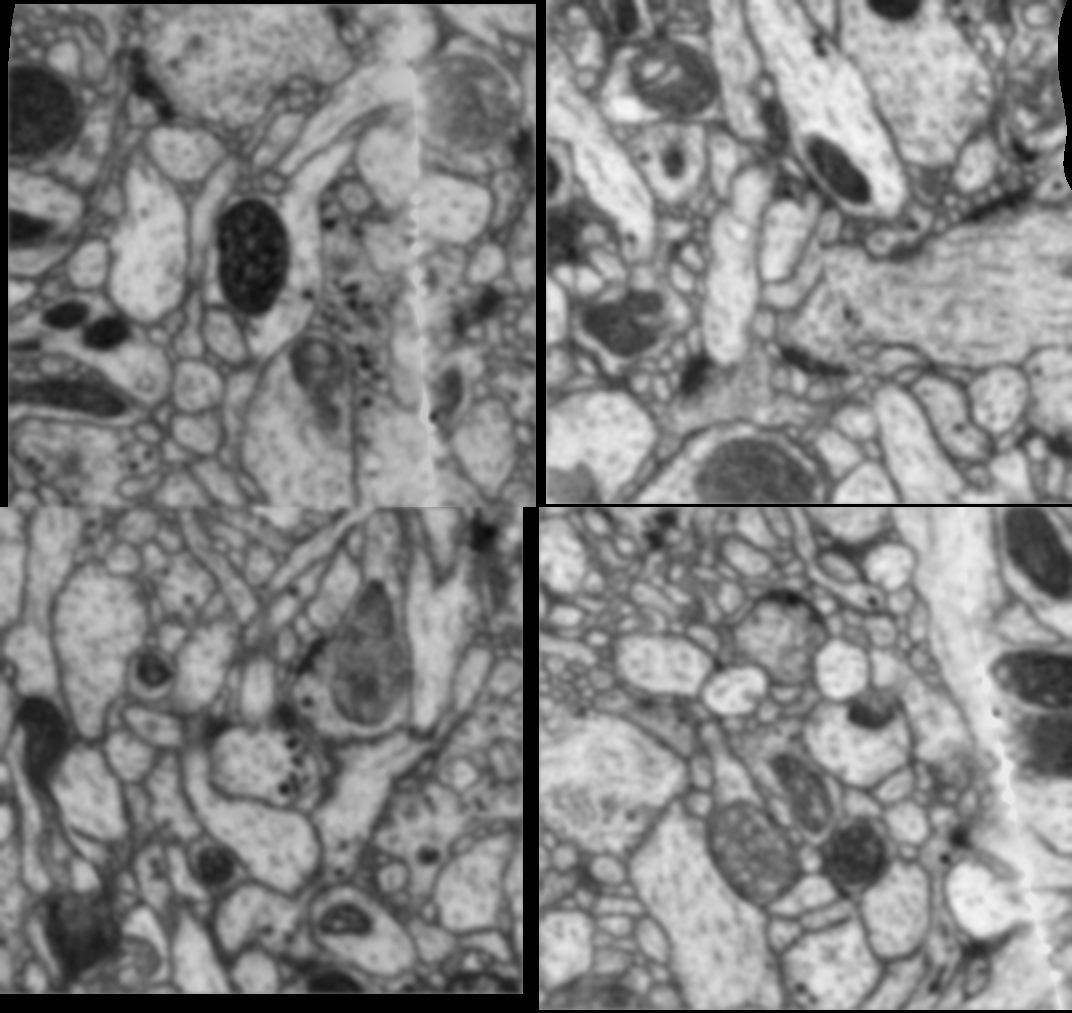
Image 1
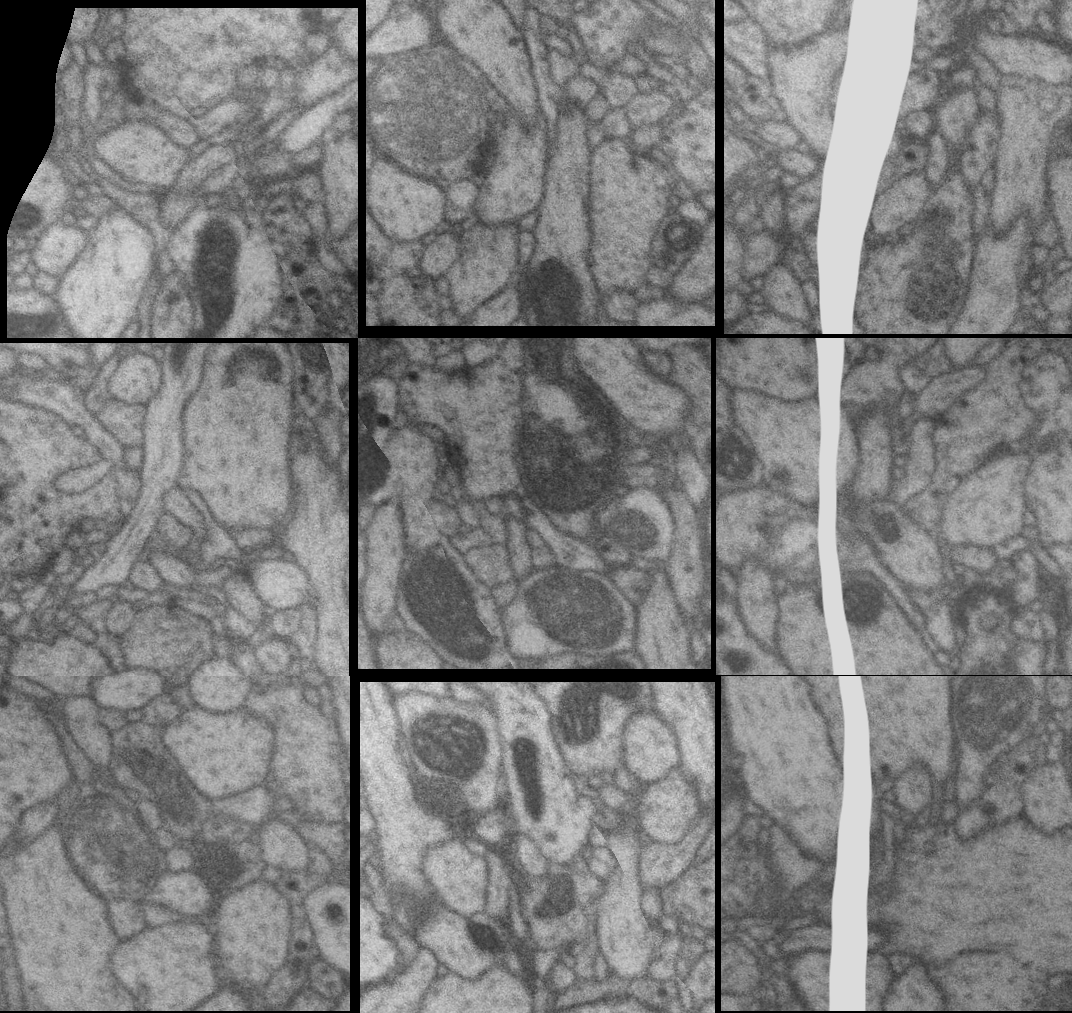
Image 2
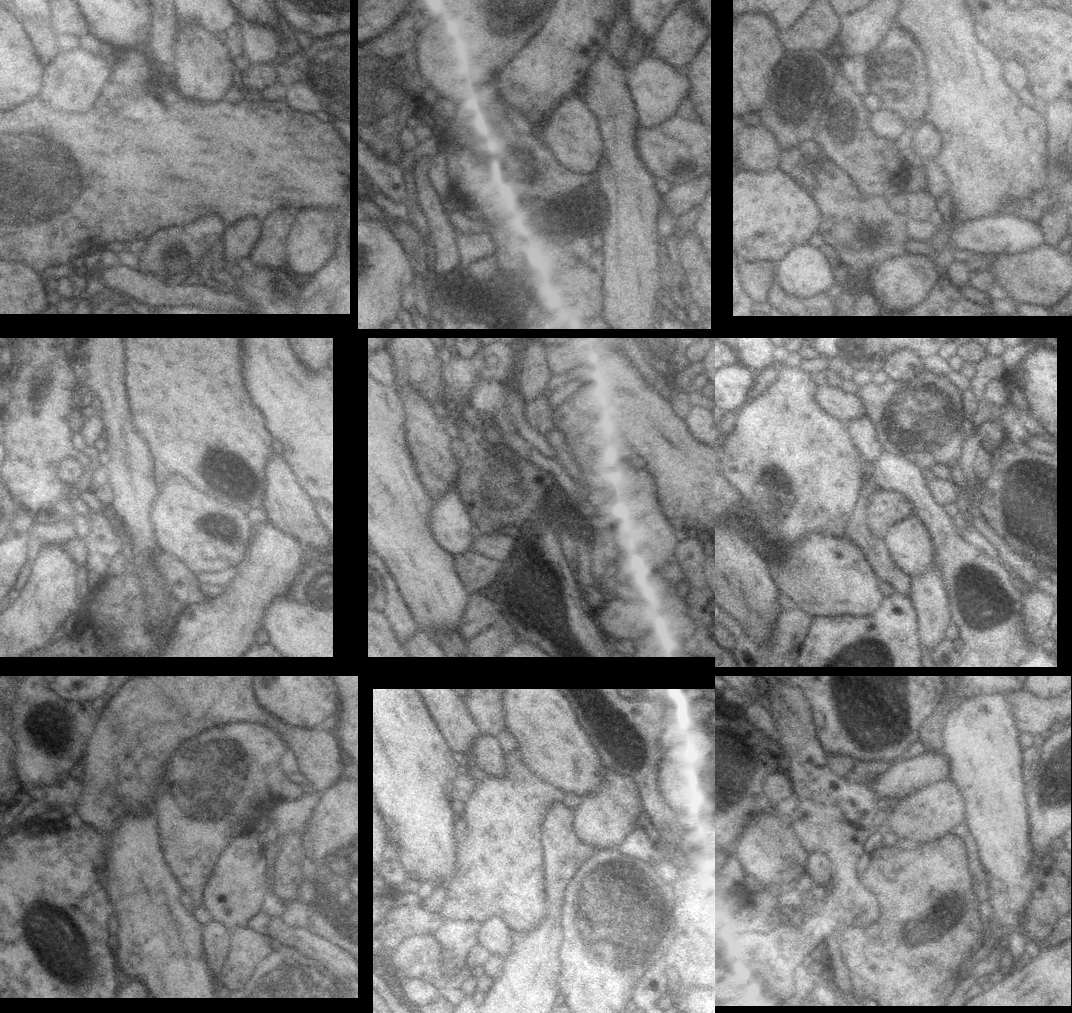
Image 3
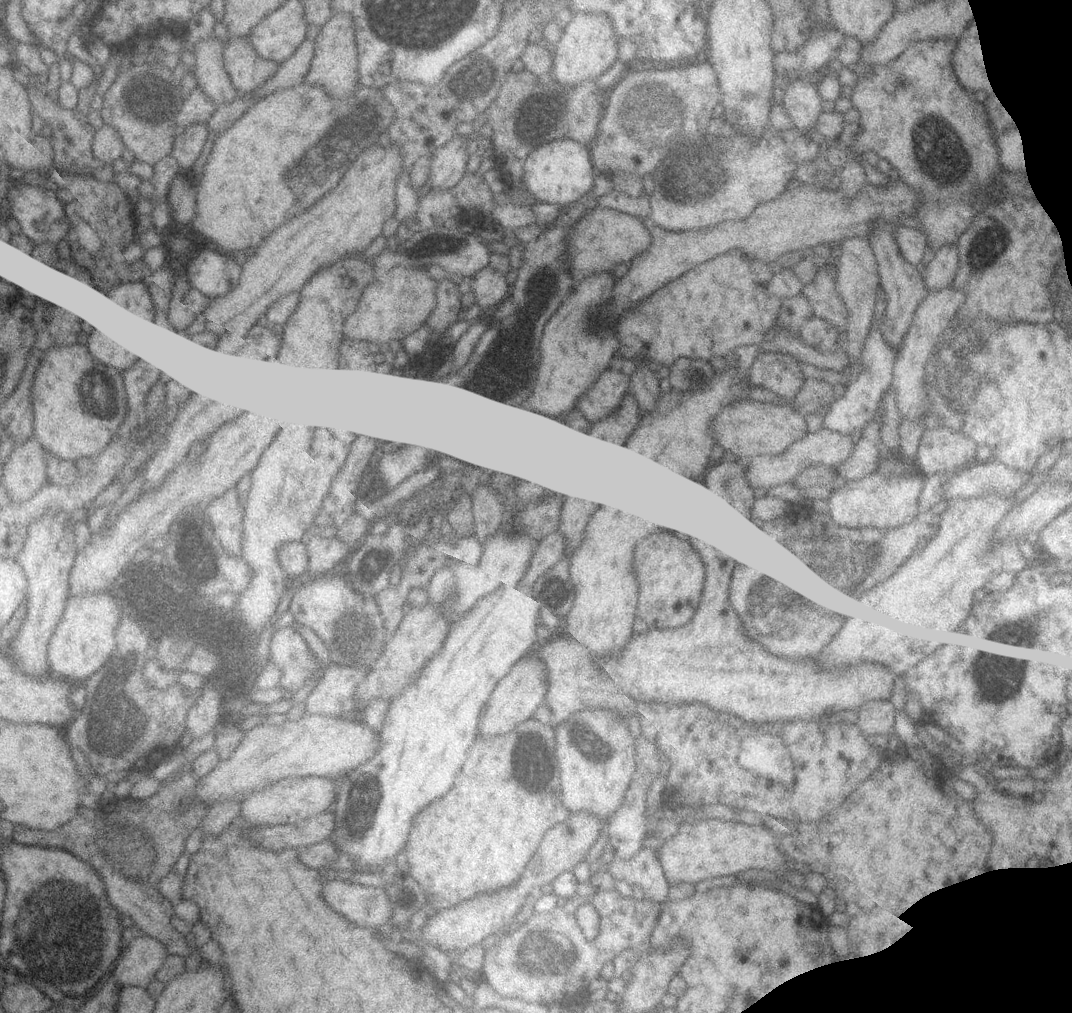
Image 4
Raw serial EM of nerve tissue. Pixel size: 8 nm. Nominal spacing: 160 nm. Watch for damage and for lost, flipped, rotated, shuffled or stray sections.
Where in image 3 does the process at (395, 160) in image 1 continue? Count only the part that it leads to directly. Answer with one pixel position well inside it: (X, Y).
(768, 849)

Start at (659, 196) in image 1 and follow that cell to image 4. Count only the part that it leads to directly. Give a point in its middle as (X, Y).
(292, 652)

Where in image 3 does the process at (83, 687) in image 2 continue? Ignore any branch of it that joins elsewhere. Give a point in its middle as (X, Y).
(1041, 277)

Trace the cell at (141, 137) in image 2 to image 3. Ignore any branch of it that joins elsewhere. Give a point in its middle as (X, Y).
(931, 812)

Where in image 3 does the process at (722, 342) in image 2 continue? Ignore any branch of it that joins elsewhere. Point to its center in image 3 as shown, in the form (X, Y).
(288, 684)

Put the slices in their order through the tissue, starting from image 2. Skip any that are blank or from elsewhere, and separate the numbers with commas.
2, 1, 4, 3

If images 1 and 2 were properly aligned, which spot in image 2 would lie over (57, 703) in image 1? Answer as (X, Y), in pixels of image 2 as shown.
(581, 260)

